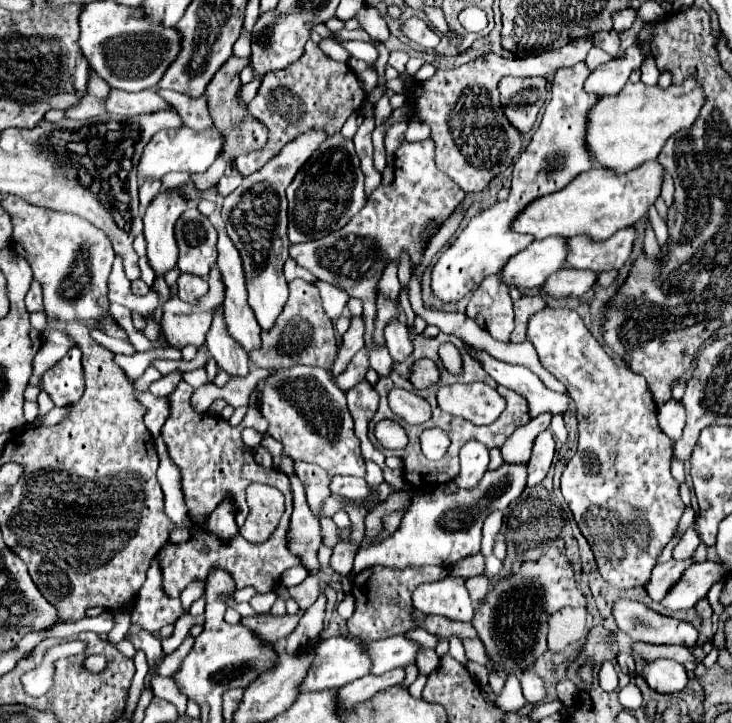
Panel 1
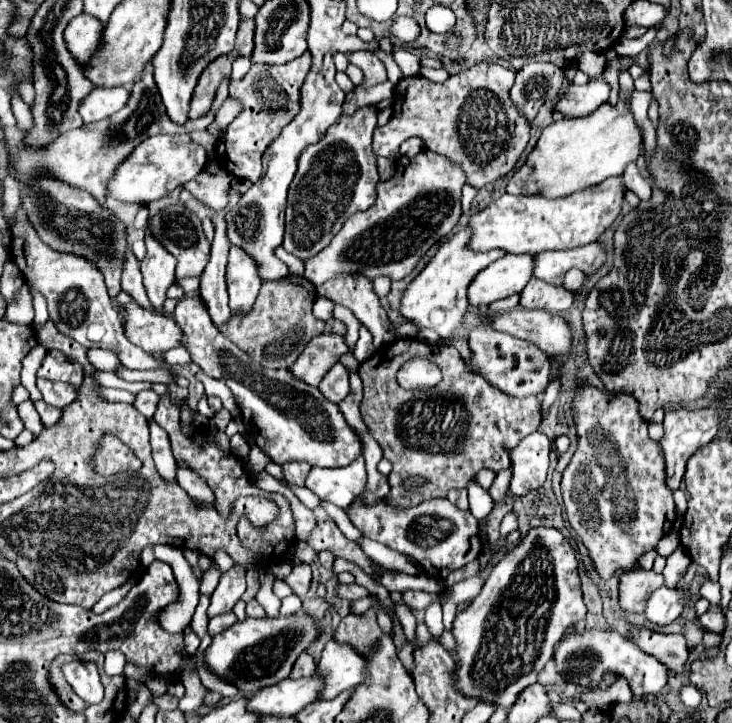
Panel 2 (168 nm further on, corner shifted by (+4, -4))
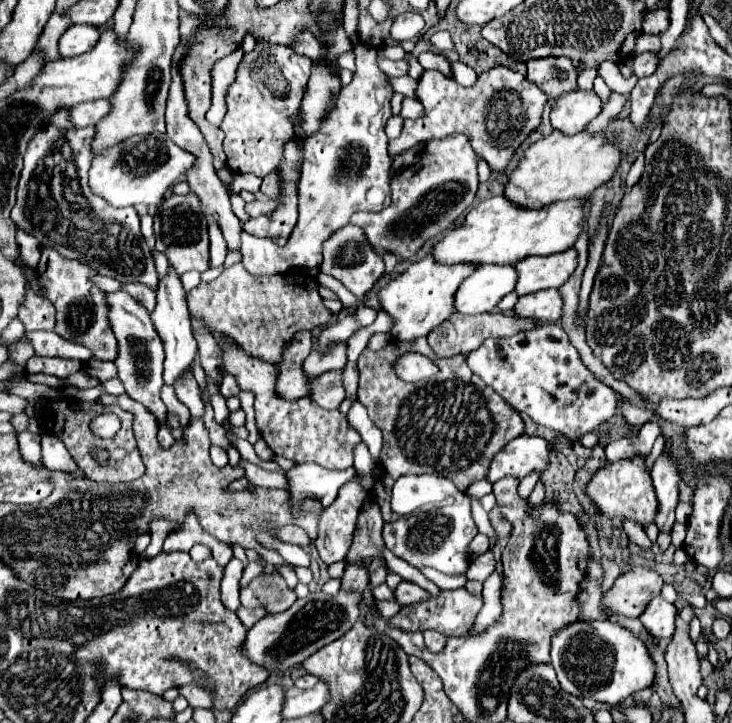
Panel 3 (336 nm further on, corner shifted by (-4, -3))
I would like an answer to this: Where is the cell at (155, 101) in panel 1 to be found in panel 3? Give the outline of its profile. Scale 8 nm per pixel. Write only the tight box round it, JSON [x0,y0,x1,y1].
[68,100,110,128]

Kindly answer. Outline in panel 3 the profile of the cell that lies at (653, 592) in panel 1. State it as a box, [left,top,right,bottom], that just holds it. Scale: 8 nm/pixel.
[600,568,662,618]

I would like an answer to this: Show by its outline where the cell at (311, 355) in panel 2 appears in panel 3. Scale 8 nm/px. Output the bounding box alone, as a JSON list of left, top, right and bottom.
[276,332,312,400]

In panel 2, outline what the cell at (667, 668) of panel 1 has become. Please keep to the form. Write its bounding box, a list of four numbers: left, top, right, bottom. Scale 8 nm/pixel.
[554,631,668,697]

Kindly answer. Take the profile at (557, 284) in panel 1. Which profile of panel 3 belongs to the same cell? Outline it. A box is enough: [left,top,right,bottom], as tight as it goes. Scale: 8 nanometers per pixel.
[514,288,562,326]

